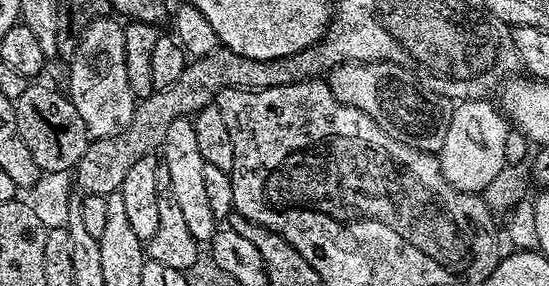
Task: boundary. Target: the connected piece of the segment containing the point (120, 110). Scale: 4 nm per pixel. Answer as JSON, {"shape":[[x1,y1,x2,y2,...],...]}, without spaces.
{"shape":[[100,18,82,29,75,48,75,61,70,61,69,95,81,122,92,137,115,136,124,132,135,116,137,101,125,74,124,25,118,19]]}

